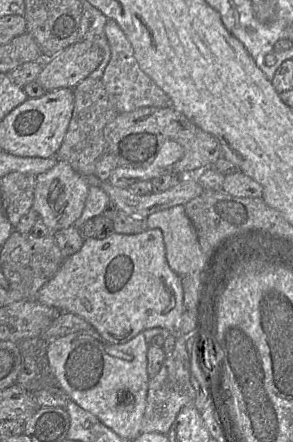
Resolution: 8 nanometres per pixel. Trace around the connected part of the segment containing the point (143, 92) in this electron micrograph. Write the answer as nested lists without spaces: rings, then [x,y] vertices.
[[[108,19],[104,31],[111,56],[101,77],[101,81],[118,114],[132,112],[144,107],[172,107],[172,101],[169,96],[140,69],[134,56],[133,47],[120,26],[114,20]]]

